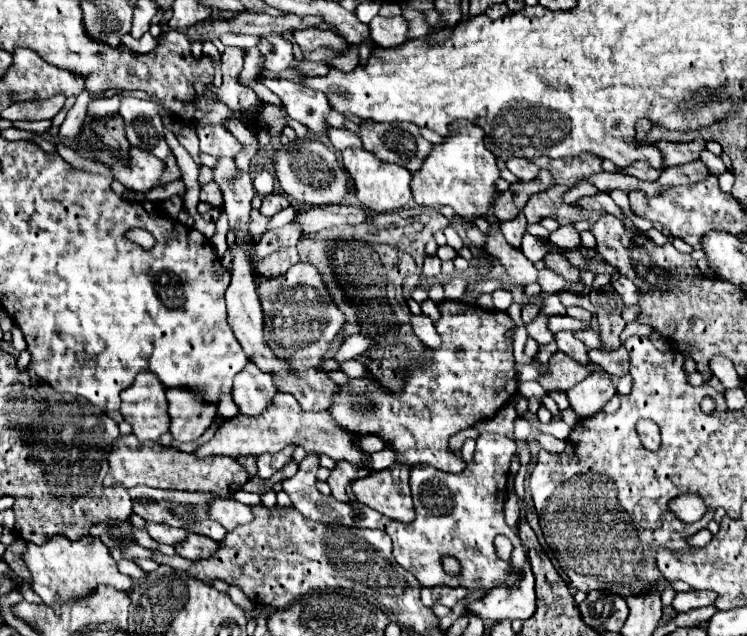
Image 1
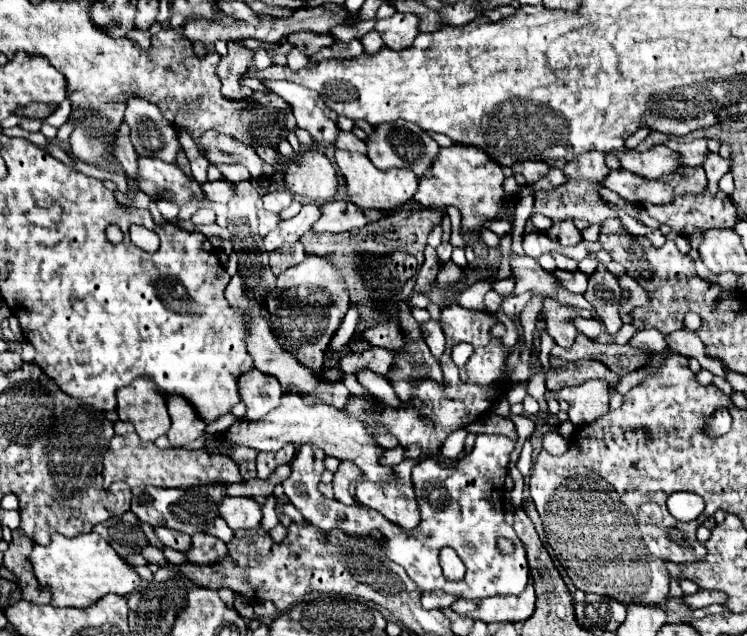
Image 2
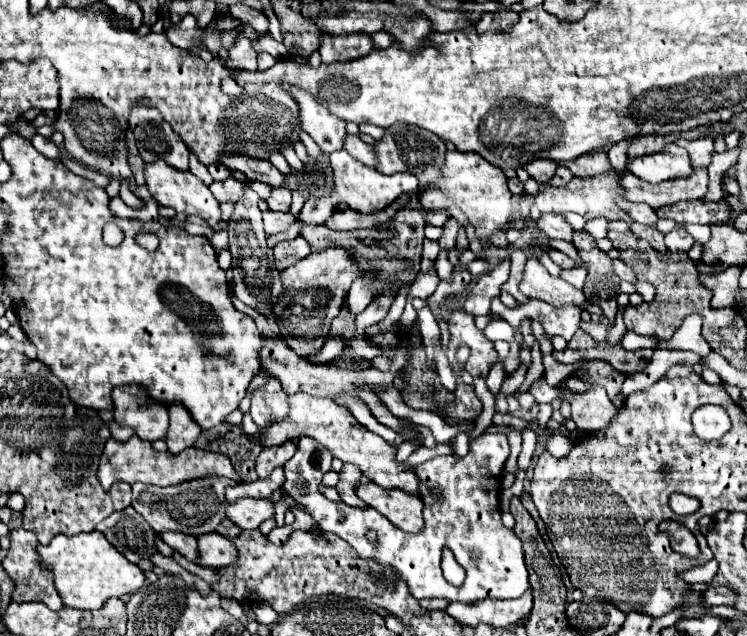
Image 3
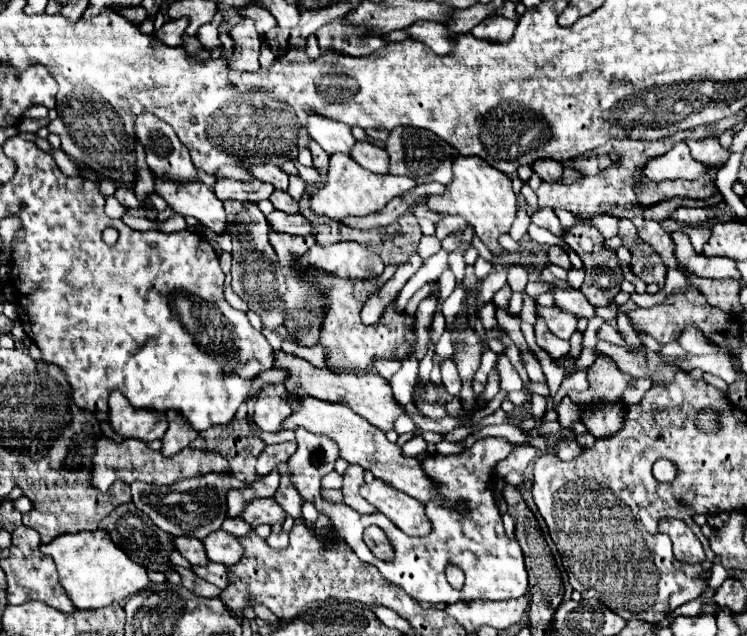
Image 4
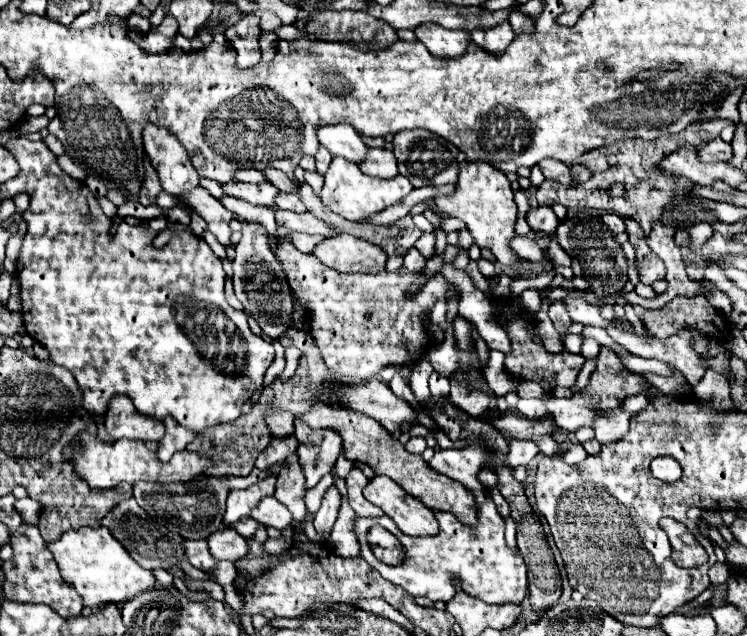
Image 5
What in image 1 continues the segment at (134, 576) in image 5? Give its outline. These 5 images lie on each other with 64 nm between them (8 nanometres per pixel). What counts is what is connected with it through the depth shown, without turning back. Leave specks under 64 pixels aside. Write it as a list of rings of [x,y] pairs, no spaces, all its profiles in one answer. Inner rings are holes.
[[[52,536],[48,544],[42,546],[28,542],[28,550],[24,552],[22,558],[32,572],[34,592],[44,600],[44,604],[50,604],[52,608],[60,608],[68,600],[86,598],[102,584],[122,592],[128,592],[134,586],[132,578],[118,570],[118,564],[110,556],[108,546],[96,536],[82,536],[76,542],[64,536]]]

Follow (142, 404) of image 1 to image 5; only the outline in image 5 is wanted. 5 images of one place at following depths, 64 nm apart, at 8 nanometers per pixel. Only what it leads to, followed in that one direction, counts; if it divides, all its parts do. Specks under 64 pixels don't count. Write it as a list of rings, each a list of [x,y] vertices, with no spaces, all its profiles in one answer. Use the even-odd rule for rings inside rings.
[[[116,396],[116,400],[112,400],[104,418],[104,426],[114,440],[130,438],[158,442],[160,436],[164,436],[164,424],[160,420],[140,416],[140,412],[134,408],[128,396]]]

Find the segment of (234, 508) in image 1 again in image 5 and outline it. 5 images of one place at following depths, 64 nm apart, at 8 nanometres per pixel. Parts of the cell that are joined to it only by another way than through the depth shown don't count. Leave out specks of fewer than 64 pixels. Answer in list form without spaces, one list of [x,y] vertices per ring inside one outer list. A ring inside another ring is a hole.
[[[274,496],[264,498],[252,510],[252,516],[250,518],[258,520],[264,526],[274,526],[278,530],[284,530],[286,526],[292,526],[292,512],[282,502],[278,502]]]

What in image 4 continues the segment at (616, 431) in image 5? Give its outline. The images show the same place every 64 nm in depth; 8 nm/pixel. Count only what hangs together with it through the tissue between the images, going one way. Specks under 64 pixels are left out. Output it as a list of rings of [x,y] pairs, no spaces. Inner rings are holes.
[[[590,404],[582,412],[582,422],[588,426],[592,436],[604,438],[622,428],[624,412],[622,404]]]

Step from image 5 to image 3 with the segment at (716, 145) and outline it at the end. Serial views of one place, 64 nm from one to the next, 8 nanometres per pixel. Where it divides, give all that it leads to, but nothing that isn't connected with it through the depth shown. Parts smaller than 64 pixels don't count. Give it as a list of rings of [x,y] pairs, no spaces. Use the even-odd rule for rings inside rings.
[[[706,136],[700,140],[676,140],[678,146],[686,148],[694,166],[708,166],[714,154],[714,138]]]

